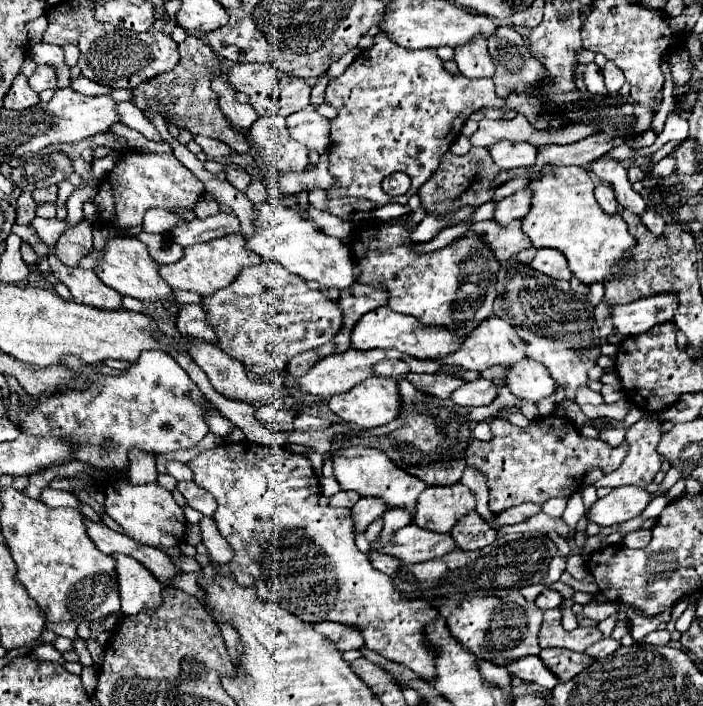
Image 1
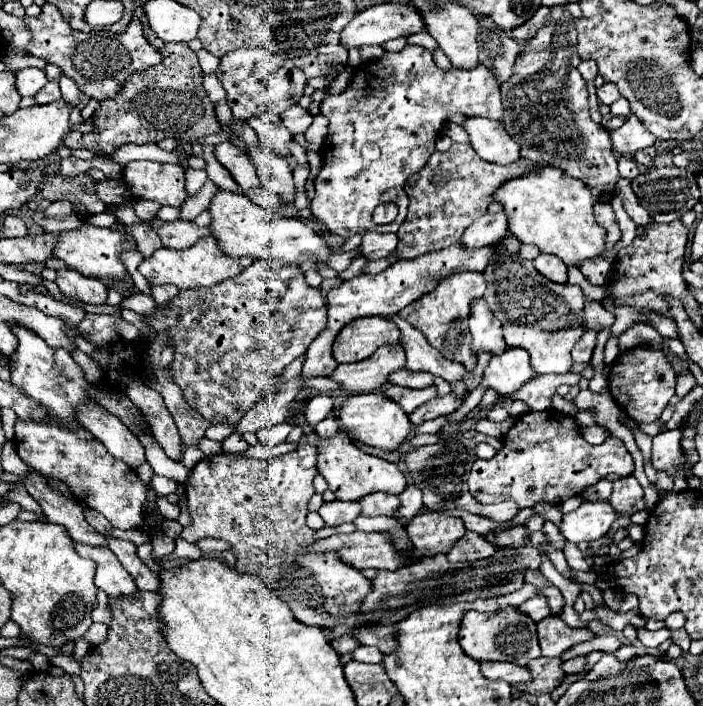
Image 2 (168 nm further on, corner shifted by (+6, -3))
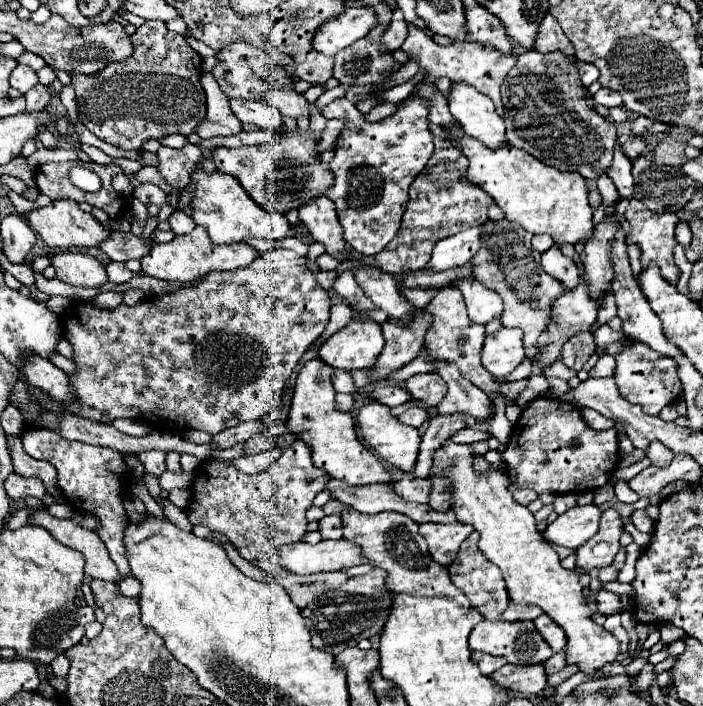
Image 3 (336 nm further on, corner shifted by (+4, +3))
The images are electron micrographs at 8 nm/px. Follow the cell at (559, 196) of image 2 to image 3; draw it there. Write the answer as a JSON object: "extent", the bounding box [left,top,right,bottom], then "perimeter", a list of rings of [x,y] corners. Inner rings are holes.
{"extent":[444,125,592,245],"perimeter":[[[448,125],[444,129],[452,145],[458,147],[470,161],[466,169],[468,181],[484,189],[504,211],[506,219],[520,223],[534,235],[548,233],[556,245],[586,241],[592,235],[592,207],[588,203],[588,187],[582,175],[562,173],[516,147],[490,149],[484,143],[468,137],[460,127]]]}

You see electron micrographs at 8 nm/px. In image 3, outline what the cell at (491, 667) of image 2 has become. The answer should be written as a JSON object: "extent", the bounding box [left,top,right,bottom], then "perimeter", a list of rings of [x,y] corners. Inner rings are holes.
{"extent":[472,651,506,675],"perimeter":[[[472,651],[472,661],[482,669],[484,675],[490,675],[492,671],[500,669],[506,663],[506,661],[502,661],[502,657],[490,657],[482,651]]]}

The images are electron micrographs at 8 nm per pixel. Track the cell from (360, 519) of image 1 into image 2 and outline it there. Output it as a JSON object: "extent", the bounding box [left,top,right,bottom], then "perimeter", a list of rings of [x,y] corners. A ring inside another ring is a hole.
{"extent":[360,493,400,517],"perimeter":[[[372,493],[362,497],[360,501],[362,515],[374,517],[374,515],[392,515],[396,507],[400,507],[400,499],[396,495],[384,495],[384,493]]]}

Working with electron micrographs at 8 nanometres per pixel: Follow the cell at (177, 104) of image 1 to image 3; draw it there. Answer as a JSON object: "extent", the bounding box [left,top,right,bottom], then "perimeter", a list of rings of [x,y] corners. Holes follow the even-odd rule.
{"extent":[70,21,206,151],"perimeter":[[[146,21],[130,35],[130,41],[134,51],[128,59],[106,63],[96,75],[70,75],[76,91],[78,121],[98,139],[124,151],[138,151],[144,141],[162,139],[170,133],[194,133],[206,115],[200,85],[202,57],[188,45],[184,35],[168,31],[164,21]]]}

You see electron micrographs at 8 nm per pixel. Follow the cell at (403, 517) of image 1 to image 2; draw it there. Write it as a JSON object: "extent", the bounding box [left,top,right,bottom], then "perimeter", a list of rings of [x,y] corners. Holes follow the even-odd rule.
{"extent":[396,485,422,525],"perimeter":[[[410,485],[402,495],[400,495],[400,507],[398,507],[398,517],[396,521],[400,525],[408,525],[410,519],[422,509],[422,495],[416,491],[416,485]]]}

